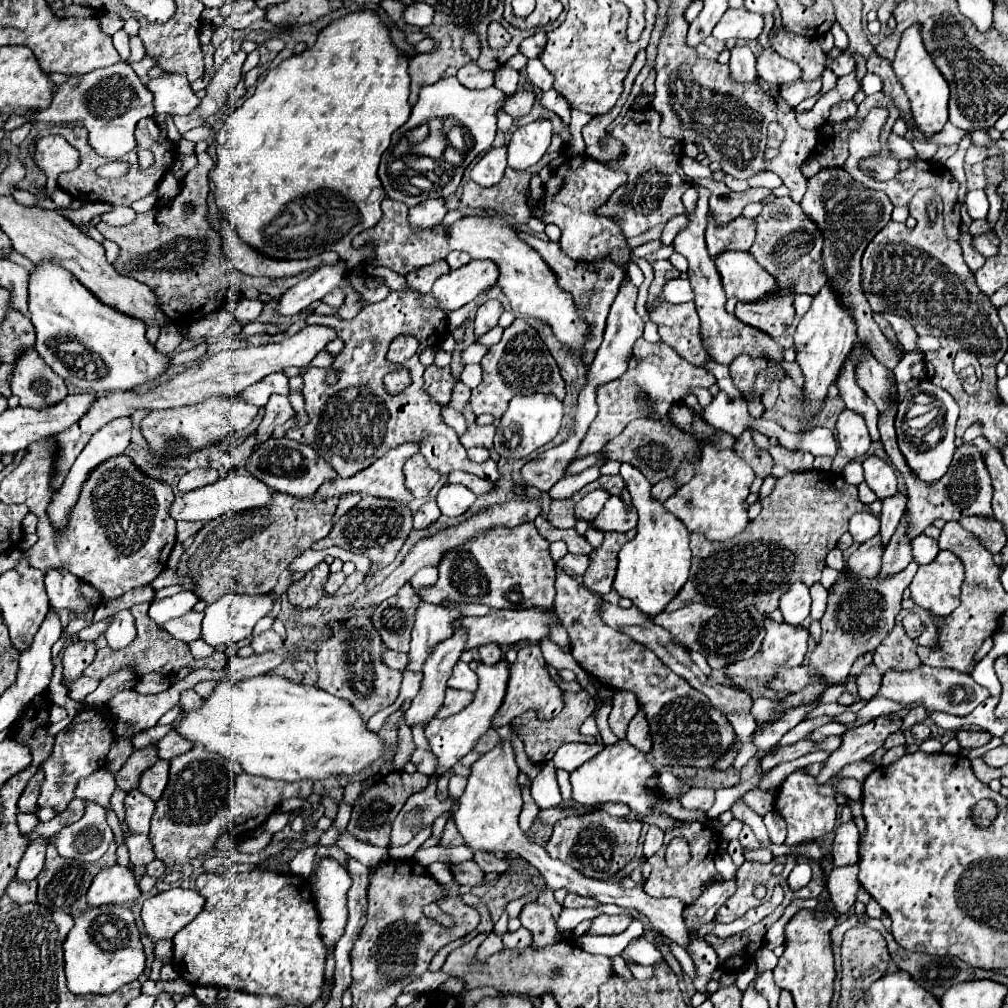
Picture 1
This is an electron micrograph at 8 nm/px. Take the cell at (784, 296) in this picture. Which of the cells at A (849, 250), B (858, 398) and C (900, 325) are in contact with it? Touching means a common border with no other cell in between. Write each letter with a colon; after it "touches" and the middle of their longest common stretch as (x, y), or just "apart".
A: apart
B: apart
C: apart

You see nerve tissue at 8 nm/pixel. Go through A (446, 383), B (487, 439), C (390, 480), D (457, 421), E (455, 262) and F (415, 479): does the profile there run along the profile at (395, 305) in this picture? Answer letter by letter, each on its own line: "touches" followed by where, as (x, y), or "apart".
A: touches (427, 390)
B: touches (461, 443)
C: touches (380, 457)
D: touches (447, 425)
E: apart
F: touches (429, 464)

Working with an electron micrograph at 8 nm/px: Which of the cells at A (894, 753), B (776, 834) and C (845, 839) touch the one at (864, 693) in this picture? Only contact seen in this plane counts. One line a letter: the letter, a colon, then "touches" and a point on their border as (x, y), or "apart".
A: apart
B: apart
C: apart

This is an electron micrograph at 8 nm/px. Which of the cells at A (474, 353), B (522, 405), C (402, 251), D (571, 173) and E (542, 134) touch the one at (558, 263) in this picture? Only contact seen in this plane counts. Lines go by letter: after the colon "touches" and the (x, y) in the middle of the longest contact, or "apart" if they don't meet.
A: apart
B: apart
C: touches (549, 269)
D: touches (588, 262)
E: apart

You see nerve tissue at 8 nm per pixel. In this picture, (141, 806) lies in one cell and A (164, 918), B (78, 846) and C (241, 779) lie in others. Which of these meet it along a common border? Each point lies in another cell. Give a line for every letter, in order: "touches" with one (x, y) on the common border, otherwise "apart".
A: apart
B: apart
C: touches (151, 818)

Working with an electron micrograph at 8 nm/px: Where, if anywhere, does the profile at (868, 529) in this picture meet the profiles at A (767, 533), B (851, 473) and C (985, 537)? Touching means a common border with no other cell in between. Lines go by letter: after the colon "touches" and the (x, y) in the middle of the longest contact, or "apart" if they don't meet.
A: touches (857, 512)
B: apart
C: apart

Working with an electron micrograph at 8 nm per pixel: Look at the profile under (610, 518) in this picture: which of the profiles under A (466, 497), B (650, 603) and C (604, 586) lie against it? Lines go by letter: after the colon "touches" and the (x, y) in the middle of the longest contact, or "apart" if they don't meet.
A: apart
B: touches (637, 516)
C: touches (619, 532)

